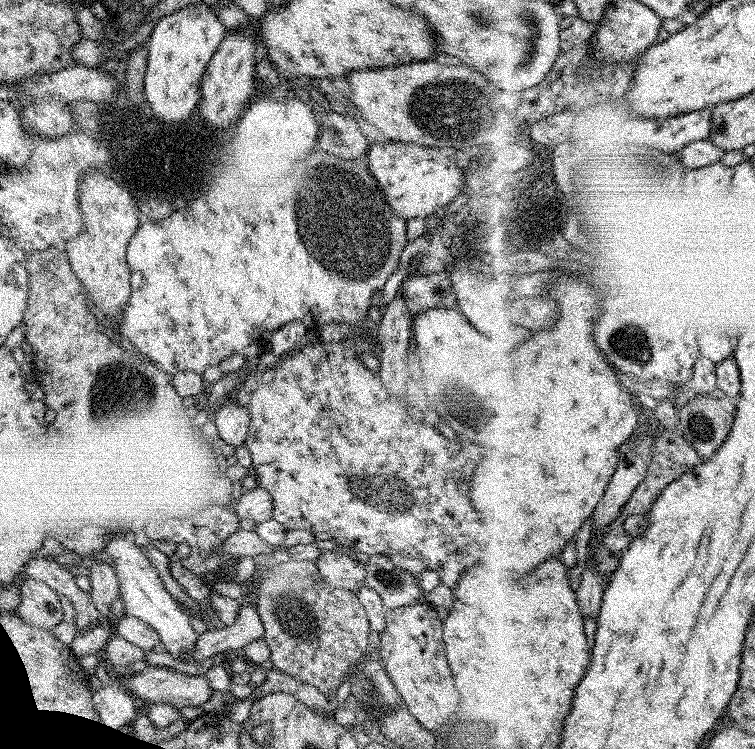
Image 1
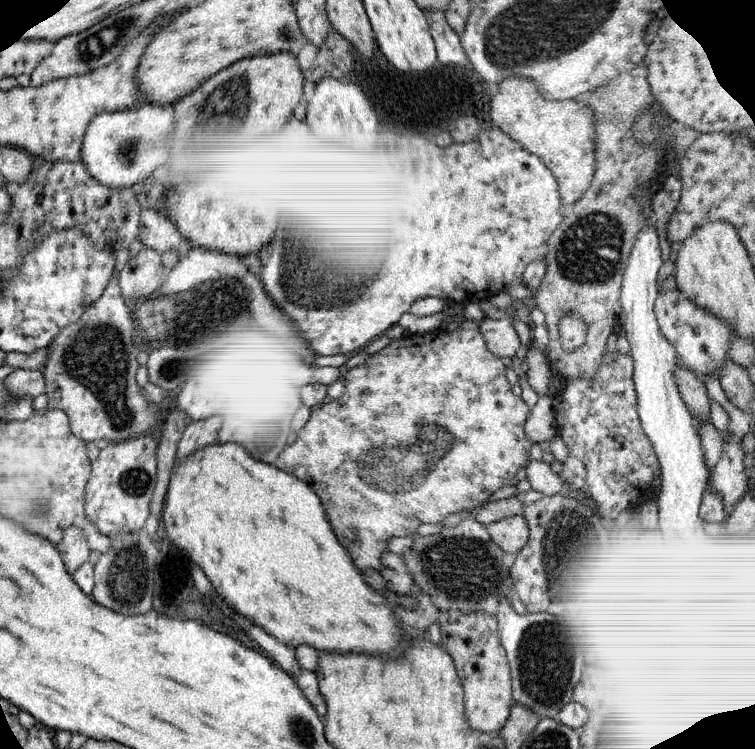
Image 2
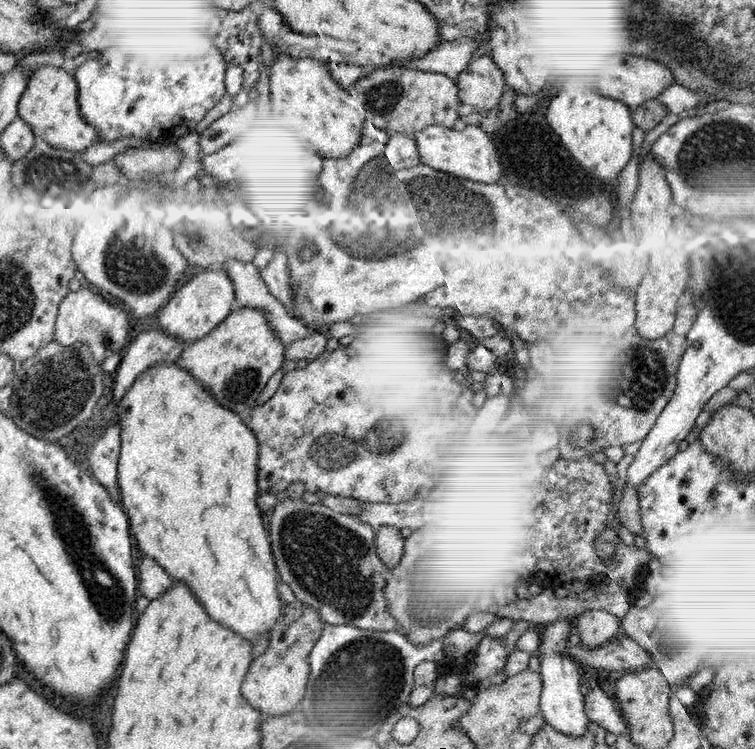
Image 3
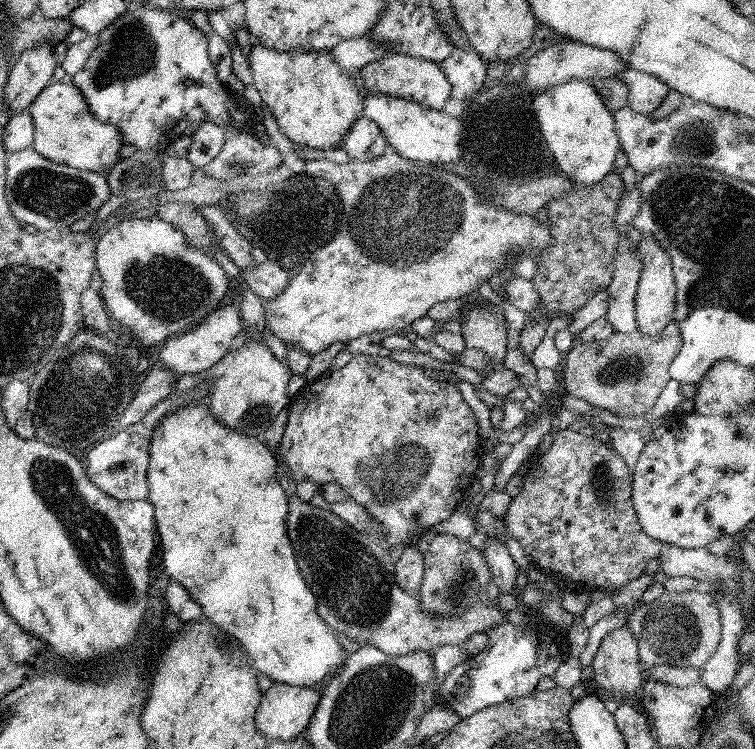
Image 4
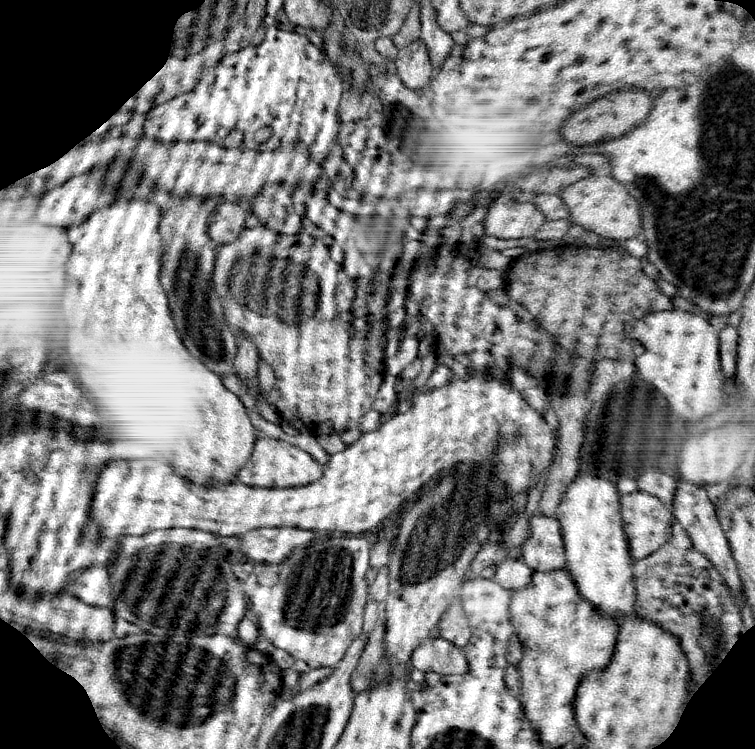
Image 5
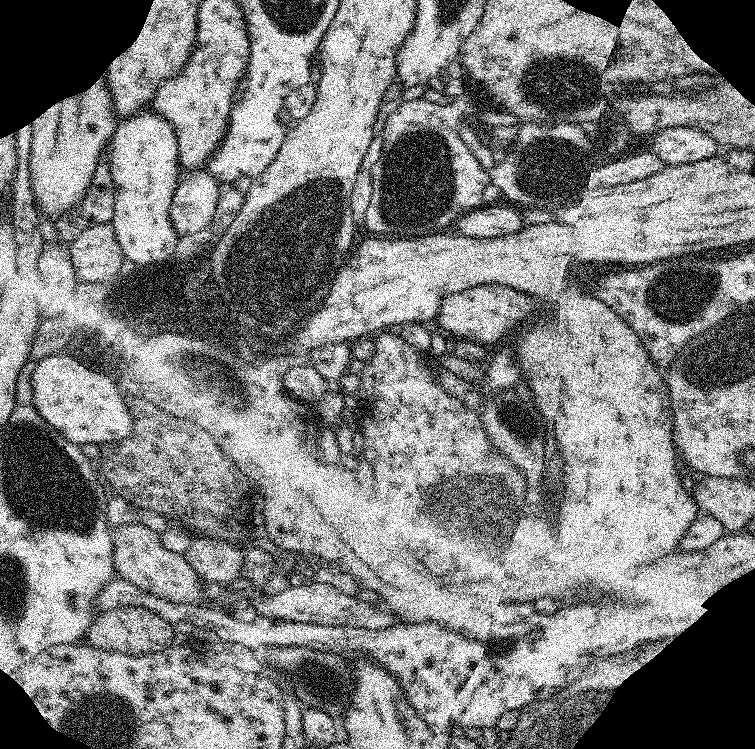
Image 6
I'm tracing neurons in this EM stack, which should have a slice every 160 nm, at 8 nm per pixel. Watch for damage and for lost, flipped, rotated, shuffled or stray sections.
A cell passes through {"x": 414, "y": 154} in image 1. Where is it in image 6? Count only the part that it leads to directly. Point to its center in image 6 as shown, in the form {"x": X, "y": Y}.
{"x": 197, "y": 99}

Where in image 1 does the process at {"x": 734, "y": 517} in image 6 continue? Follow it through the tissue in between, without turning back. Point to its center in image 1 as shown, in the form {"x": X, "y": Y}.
{"x": 412, "y": 651}

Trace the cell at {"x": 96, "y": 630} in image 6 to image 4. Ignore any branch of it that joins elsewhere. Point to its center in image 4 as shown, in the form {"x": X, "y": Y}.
{"x": 726, "y": 388}

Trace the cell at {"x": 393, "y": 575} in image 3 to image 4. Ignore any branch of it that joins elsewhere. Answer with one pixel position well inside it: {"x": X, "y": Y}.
{"x": 455, "y": 577}

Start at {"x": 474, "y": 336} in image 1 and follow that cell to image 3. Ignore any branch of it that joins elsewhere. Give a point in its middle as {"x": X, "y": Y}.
{"x": 231, "y": 363}

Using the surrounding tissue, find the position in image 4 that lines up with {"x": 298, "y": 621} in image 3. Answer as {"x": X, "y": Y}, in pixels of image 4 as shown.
{"x": 318, "y": 636}

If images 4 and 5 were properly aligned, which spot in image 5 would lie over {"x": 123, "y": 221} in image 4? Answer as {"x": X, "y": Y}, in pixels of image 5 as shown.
{"x": 331, "y": 663}

